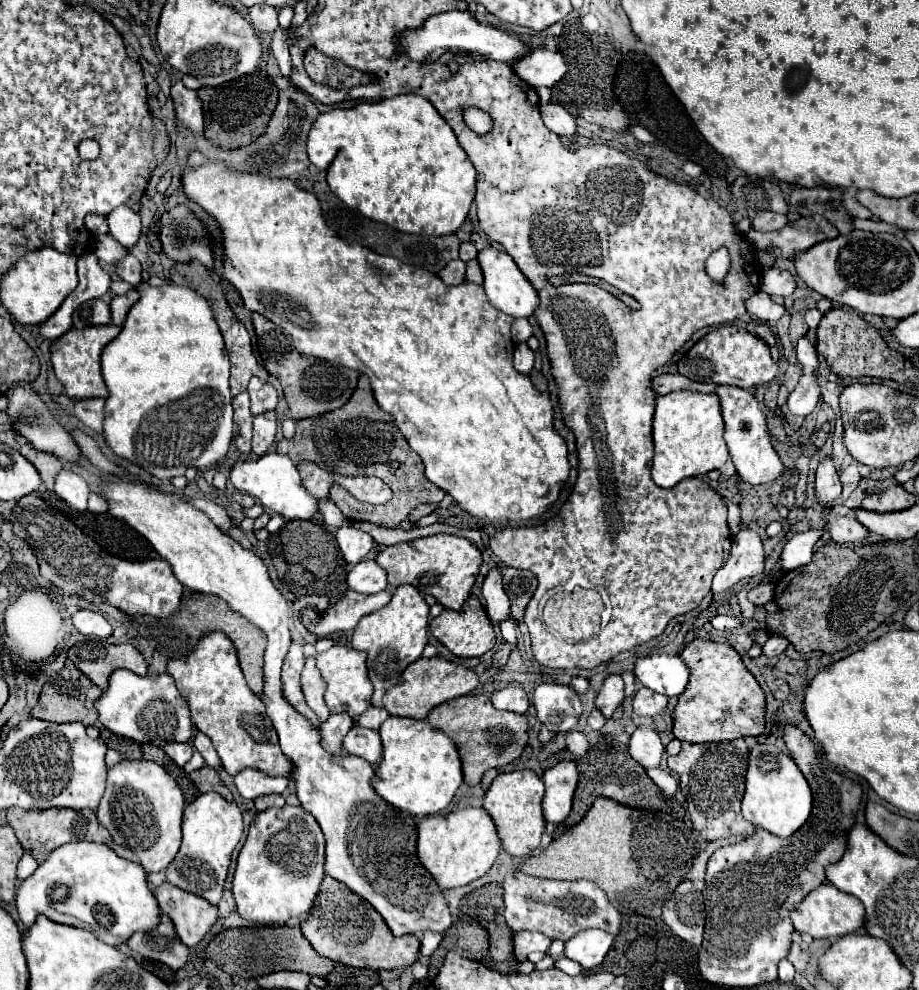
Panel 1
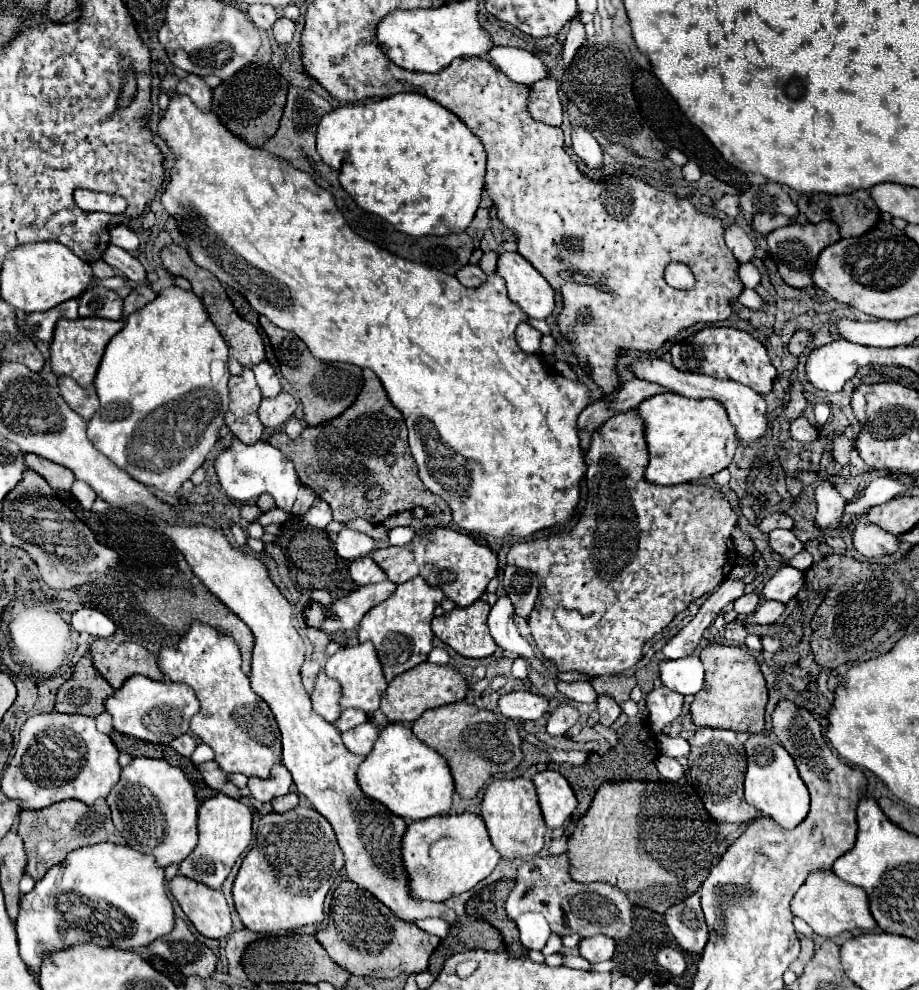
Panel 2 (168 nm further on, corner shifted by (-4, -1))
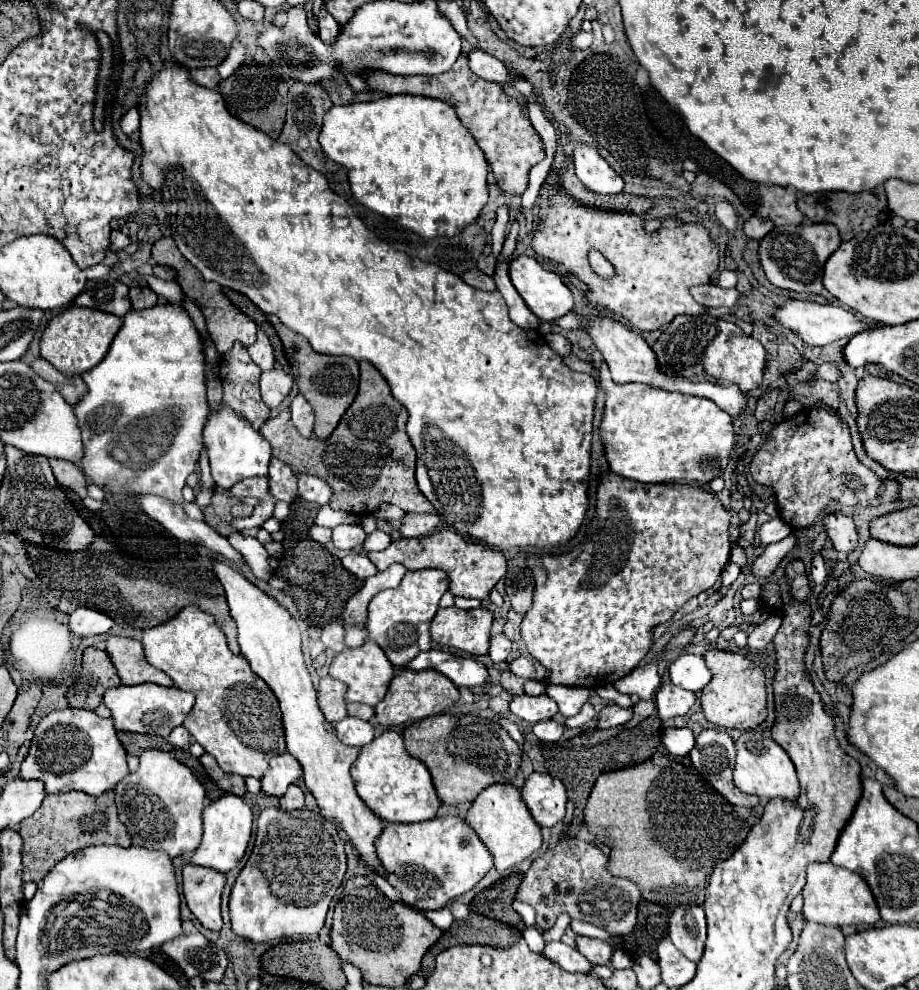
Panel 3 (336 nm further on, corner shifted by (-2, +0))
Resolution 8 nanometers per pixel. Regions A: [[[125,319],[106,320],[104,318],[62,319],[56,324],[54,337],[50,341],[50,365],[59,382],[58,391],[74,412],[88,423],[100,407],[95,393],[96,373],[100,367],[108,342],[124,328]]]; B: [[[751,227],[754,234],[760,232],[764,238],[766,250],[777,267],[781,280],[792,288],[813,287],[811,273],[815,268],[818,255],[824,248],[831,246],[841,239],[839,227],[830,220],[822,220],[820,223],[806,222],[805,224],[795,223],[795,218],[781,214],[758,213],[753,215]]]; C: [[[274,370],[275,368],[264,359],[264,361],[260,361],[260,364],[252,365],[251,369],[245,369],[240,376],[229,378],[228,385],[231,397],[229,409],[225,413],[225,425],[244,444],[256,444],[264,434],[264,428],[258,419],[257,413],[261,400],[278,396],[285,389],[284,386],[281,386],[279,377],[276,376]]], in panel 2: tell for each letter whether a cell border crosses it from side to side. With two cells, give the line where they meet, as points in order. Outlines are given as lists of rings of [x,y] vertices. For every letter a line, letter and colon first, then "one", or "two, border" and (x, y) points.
A: two, border (58, 377), (71, 377), (80, 386), (94, 393)
B: two, border (794, 223), (778, 227), (762, 236)
C: two, border (251, 369), (257, 388), (263, 397)

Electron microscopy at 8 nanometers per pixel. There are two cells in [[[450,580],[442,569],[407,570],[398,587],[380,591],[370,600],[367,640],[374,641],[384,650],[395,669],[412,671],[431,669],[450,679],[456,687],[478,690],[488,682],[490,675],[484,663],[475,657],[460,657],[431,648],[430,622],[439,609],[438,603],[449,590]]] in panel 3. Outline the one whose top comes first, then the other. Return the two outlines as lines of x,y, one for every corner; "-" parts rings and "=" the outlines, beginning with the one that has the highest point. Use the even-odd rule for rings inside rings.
442,569
407,570
398,587
380,591
370,600
367,640
384,650
395,669
403,668
421,651
431,650
430,622
439,609
438,603
449,590
450,580
=
432,649
421,651
403,666
406,670
424,671
431,669
450,679
456,687
478,690
488,682
490,675
484,663
475,657
460,657
446,651

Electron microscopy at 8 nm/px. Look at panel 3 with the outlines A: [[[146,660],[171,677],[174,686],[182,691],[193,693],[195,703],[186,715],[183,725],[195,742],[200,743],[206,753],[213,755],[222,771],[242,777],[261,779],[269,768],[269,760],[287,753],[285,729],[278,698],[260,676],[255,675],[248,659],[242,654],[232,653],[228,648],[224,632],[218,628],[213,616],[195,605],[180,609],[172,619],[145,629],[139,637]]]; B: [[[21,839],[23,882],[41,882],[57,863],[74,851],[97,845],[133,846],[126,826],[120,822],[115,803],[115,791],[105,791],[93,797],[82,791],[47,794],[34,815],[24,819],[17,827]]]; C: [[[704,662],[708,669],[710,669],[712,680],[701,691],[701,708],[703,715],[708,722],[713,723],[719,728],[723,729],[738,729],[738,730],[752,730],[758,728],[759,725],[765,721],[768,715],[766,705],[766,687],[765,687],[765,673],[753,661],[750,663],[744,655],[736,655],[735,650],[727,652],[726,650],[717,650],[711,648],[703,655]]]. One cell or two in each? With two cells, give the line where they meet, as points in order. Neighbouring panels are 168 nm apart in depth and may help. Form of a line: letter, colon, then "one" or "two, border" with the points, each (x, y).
A: one
B: one
C: one

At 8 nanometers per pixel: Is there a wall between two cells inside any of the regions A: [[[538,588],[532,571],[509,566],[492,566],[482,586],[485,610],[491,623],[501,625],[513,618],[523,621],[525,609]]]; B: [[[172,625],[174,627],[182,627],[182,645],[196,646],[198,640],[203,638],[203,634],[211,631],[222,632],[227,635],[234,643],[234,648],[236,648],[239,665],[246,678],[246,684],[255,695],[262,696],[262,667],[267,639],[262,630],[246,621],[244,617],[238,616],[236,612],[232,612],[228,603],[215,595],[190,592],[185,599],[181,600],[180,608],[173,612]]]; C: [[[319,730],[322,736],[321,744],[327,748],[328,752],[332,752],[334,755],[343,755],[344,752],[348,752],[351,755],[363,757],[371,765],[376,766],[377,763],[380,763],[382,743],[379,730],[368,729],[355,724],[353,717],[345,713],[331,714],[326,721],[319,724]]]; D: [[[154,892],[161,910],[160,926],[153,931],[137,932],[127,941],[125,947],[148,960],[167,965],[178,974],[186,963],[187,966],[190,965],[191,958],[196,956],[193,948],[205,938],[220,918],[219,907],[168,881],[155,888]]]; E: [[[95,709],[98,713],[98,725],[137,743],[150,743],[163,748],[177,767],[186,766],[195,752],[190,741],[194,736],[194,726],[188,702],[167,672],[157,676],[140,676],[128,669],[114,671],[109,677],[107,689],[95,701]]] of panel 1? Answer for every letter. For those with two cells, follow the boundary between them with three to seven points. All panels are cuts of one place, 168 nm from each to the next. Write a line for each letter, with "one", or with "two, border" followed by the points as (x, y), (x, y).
A: two, border (499, 567), (502, 588), (510, 604), (511, 617)
B: one
C: two, border (354, 723), (343, 736), (342, 748), (345, 751)
D: two, border (161, 913), (163, 912), (168, 915), (173, 922), (177, 936), (192, 948)
E: two, border (189, 741), (167, 742), (163, 747)

